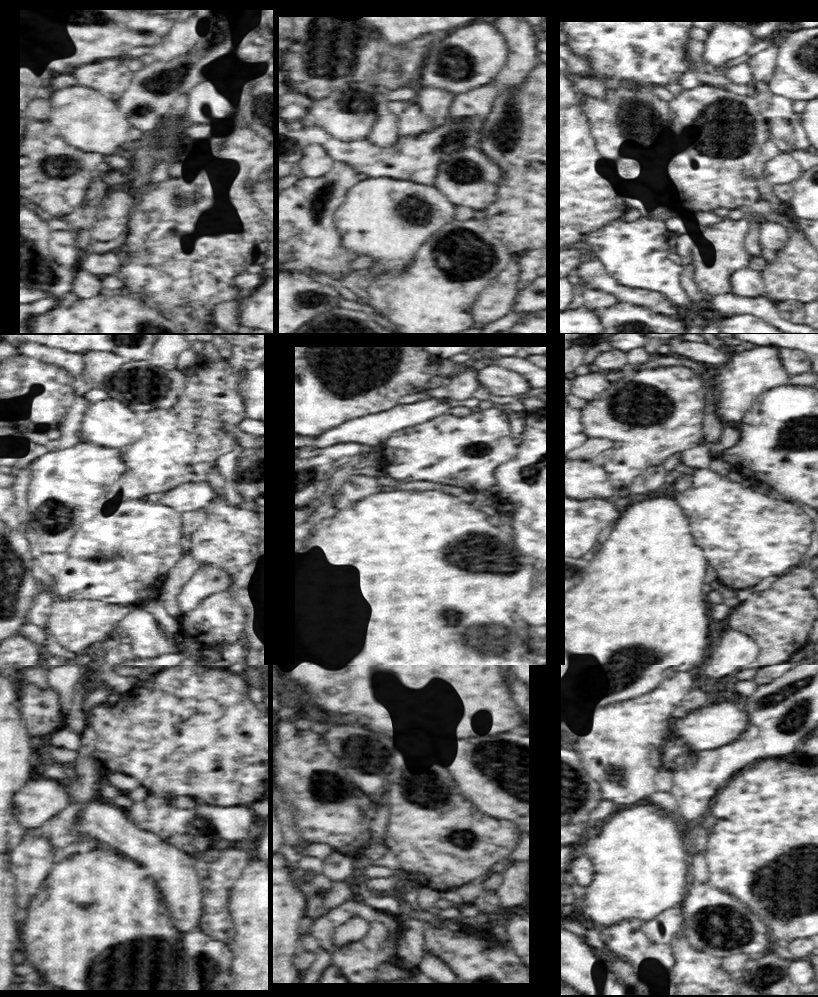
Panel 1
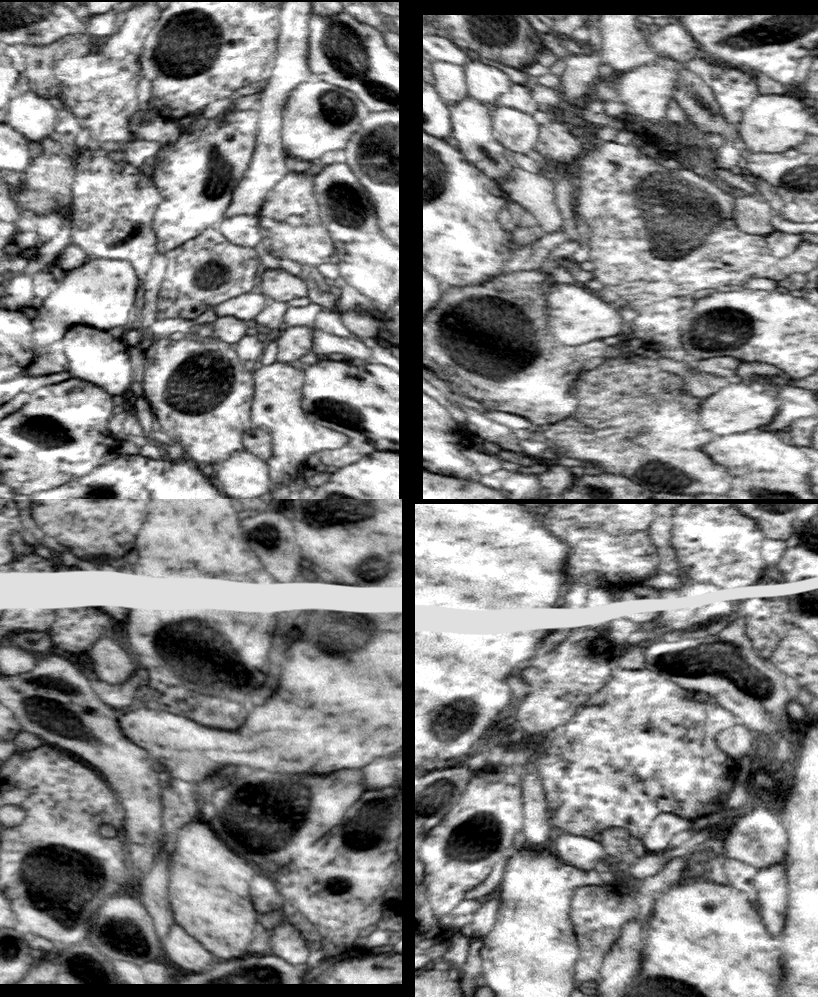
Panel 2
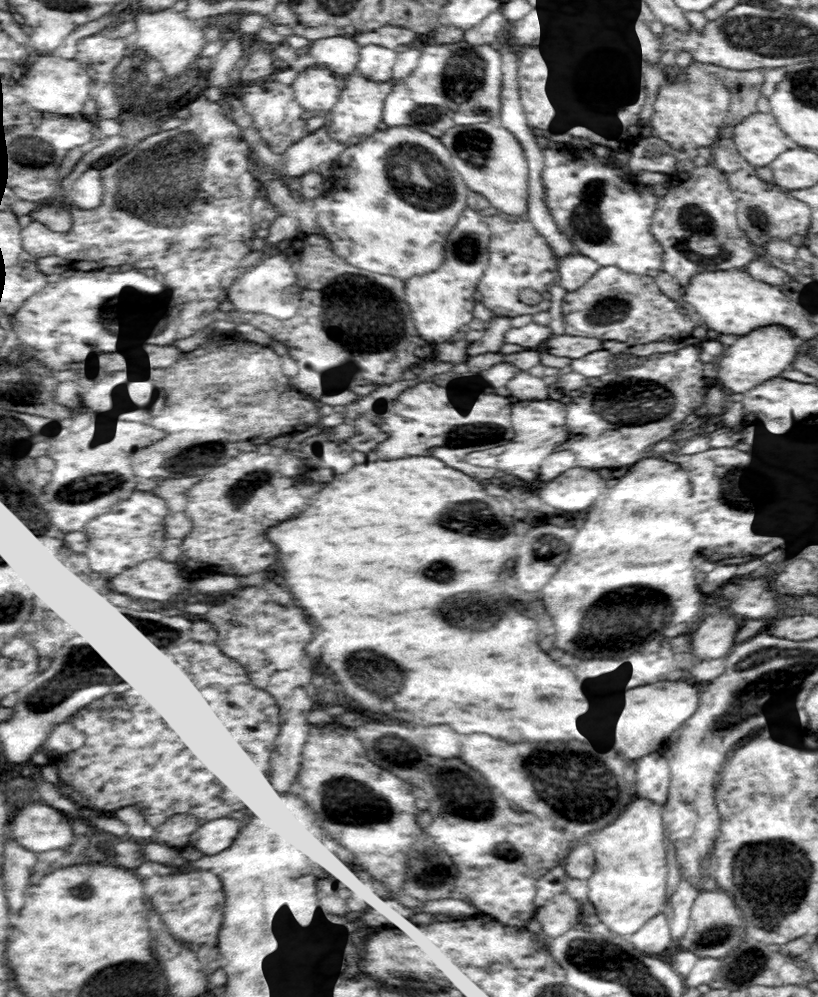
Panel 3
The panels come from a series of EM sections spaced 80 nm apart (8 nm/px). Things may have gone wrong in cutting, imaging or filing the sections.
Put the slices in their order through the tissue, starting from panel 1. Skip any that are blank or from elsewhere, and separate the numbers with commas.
1, 2, 3

